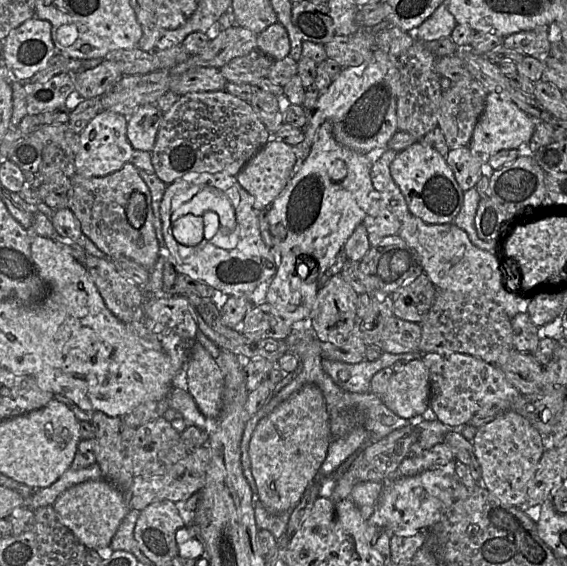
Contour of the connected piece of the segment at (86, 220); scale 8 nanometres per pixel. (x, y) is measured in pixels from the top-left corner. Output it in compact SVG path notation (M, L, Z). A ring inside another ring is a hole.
M126 163L119 171L103 177L84 177L75 173L71 177L71 185L72 197L68 208L80 222L82 233L110 258L126 257L151 270L160 256L160 247L153 224L151 191L139 170ZM134 192L140 192L146 198L147 213L140 228L131 226L126 215L129 198Z

